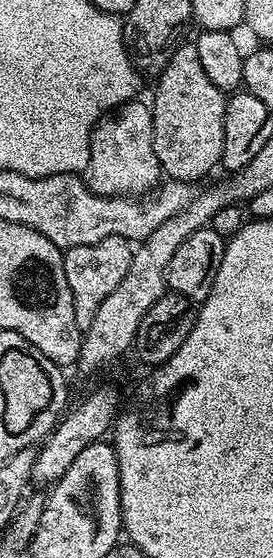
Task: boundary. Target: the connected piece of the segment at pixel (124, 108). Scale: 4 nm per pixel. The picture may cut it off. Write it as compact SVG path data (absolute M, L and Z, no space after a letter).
M139 101L122 104L110 116L100 119L91 132L87 183L95 195L143 196L160 183L163 173L153 148L151 107L146 101Z

